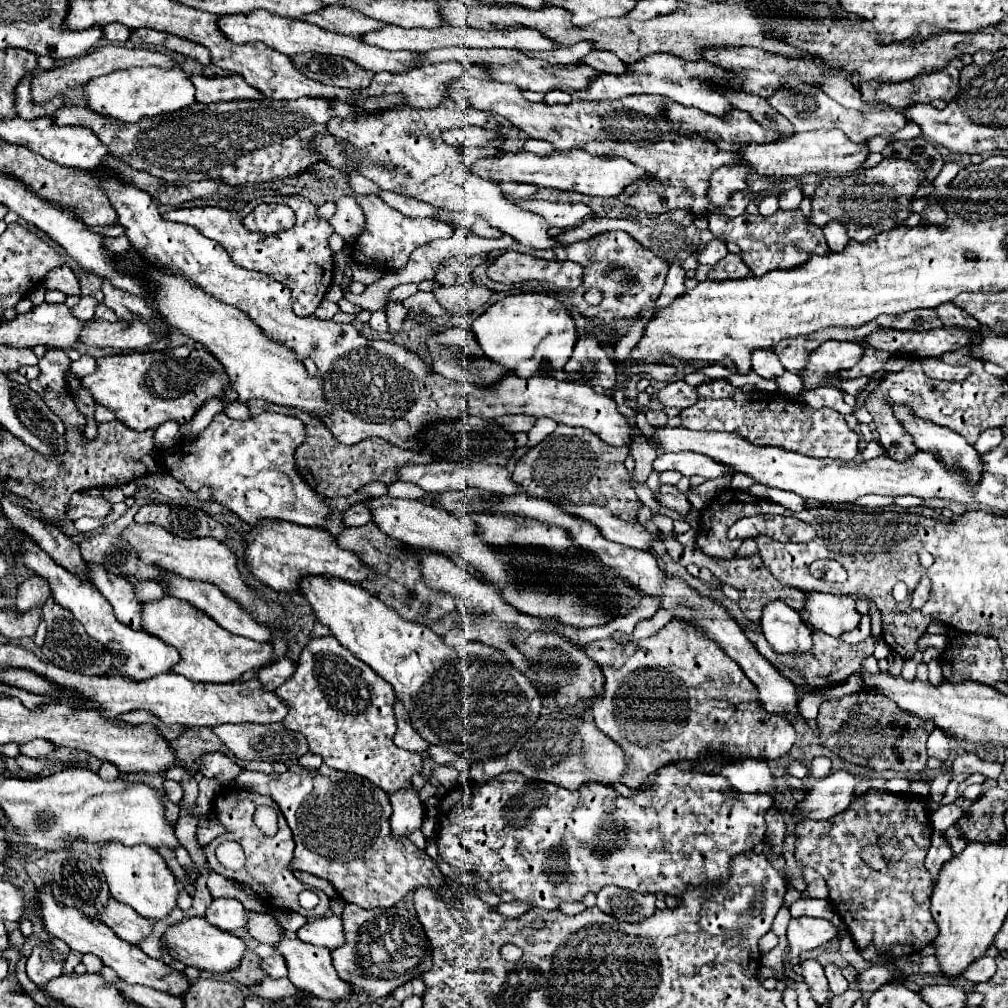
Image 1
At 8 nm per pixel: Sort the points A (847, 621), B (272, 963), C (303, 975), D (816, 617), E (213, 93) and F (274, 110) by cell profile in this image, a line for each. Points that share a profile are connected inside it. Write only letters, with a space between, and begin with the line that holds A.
A D
B
C
E
F

